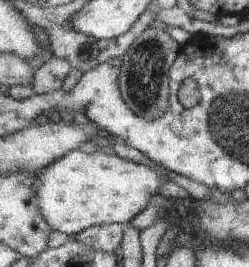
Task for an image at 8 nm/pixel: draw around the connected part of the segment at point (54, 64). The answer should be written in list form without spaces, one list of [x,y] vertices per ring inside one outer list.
[[[53,55],[46,59],[35,73],[32,80],[32,86],[37,94],[47,94],[52,91],[61,90],[65,79],[74,70],[74,67],[65,61]]]

